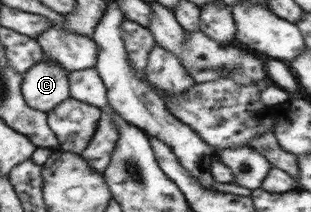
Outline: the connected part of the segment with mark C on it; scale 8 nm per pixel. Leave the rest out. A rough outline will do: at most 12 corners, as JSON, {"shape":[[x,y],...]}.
{"shape":[[39,61],[24,73],[27,105],[49,113],[71,98],[69,72]]}

